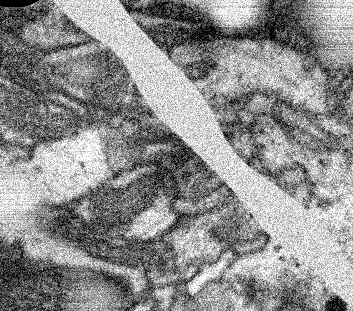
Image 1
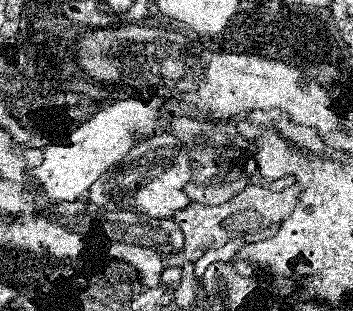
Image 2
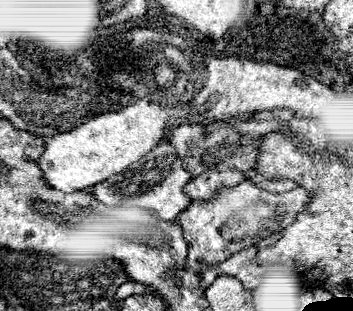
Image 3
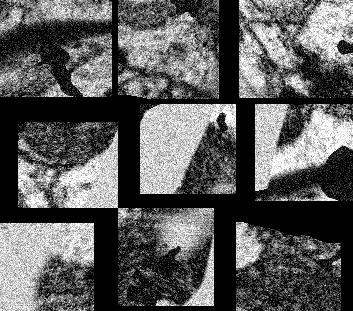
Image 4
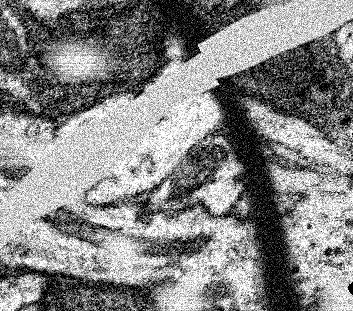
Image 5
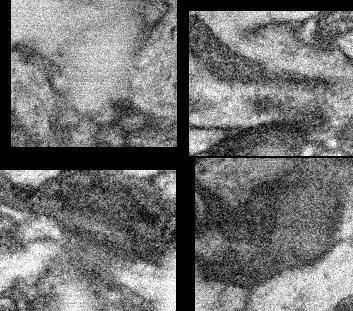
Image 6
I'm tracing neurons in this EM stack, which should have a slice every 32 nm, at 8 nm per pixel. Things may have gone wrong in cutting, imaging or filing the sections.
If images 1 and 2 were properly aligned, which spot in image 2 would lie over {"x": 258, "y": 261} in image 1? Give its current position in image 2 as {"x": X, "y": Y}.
{"x": 267, "y": 248}

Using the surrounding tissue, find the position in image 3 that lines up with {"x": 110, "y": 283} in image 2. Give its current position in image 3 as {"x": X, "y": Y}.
{"x": 94, "y": 271}

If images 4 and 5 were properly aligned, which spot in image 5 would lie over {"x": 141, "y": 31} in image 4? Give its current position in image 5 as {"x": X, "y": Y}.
{"x": 180, "y": 262}

